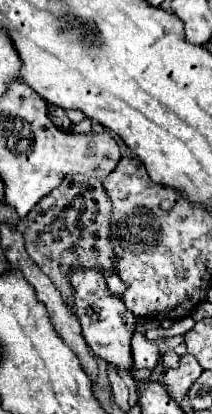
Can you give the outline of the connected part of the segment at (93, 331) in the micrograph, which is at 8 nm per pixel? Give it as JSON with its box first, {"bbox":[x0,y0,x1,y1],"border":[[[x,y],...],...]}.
{"bbox":[68,268,136,372],"border":[[[72,268],[68,280],[74,290],[74,314],[82,324],[82,336],[90,346],[90,350],[98,358],[116,366],[118,370],[132,372],[134,362],[132,362],[130,338],[136,328],[136,316],[132,316],[132,312],[124,308],[124,302],[110,292],[104,276],[94,268]]]}

